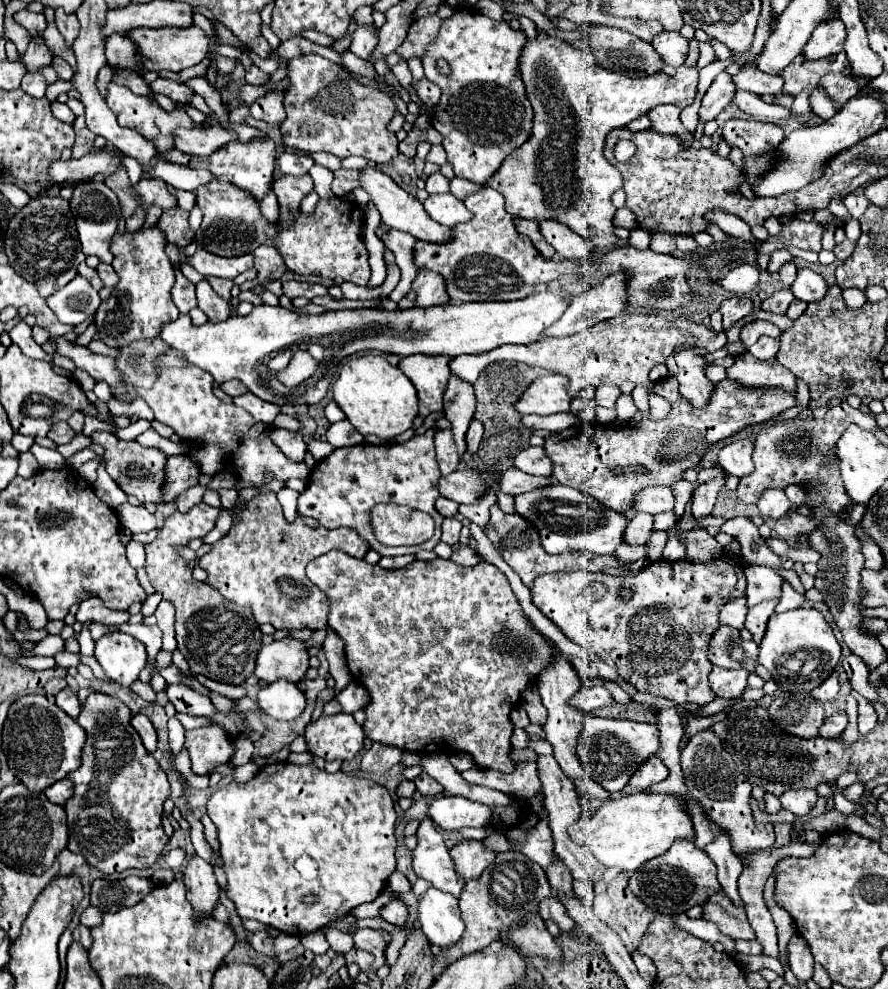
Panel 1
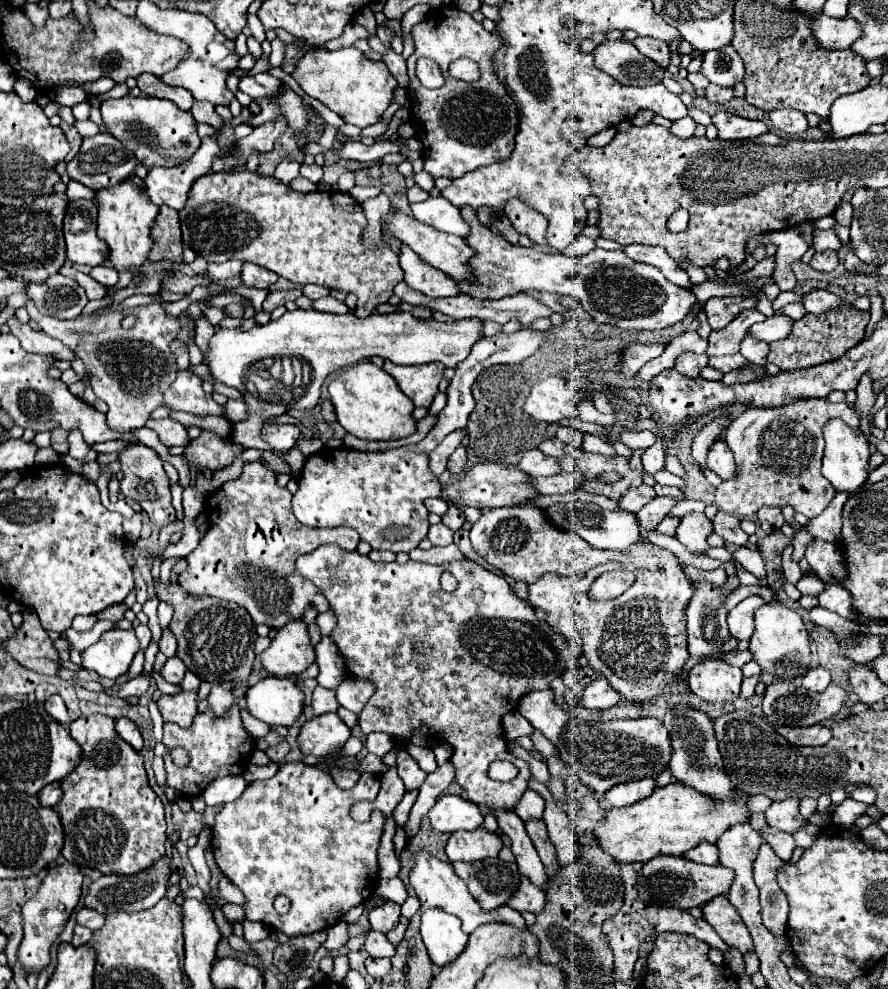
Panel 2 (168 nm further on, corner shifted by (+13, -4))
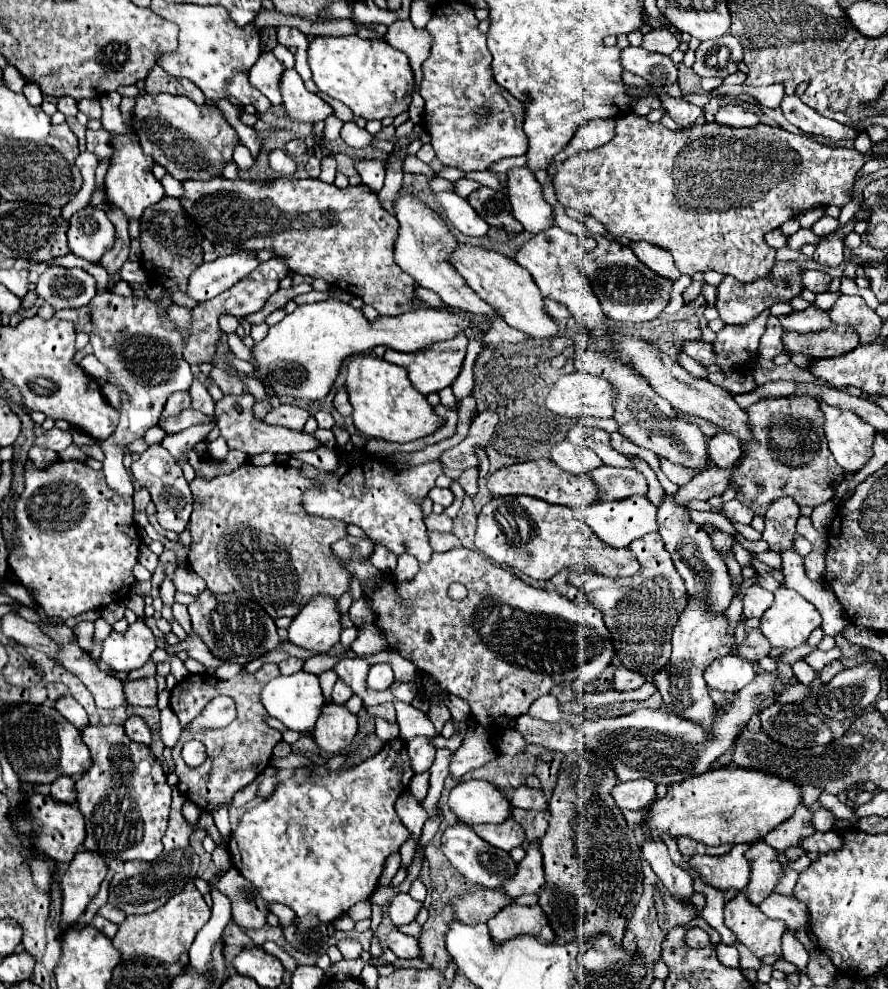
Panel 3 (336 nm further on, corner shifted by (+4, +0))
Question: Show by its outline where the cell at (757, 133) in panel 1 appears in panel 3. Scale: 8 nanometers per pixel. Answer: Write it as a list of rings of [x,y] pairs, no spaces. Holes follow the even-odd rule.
[[[731,103],[717,111],[715,121],[719,125],[727,125],[727,127],[755,127],[759,123],[759,117],[755,111]]]

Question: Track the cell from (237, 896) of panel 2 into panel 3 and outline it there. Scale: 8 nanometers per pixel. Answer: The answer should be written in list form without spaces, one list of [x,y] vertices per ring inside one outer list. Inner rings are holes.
[[[267,903],[267,905],[269,905],[269,911],[273,915],[277,915],[281,929],[285,929],[285,927],[295,923],[295,913],[287,905],[281,905],[281,903]]]

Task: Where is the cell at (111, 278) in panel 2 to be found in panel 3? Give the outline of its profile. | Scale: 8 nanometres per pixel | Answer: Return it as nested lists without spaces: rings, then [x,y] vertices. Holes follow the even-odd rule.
[[[133,261],[123,263],[123,267],[119,269],[119,277],[123,281],[127,281],[129,285],[147,283],[147,271],[141,267],[141,263],[133,263]]]

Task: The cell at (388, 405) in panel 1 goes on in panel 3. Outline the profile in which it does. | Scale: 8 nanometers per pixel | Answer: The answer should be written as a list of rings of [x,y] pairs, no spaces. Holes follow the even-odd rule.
[[[357,355],[347,367],[345,389],[353,405],[353,423],[365,437],[409,443],[431,435],[443,421],[443,417],[435,415],[427,399],[411,385],[407,371],[379,357]]]

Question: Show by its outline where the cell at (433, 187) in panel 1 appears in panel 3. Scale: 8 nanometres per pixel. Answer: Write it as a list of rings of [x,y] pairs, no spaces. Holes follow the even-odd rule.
[[[465,178],[454,182],[454,192],[464,198],[467,198],[471,192],[479,189],[480,187],[480,183]]]

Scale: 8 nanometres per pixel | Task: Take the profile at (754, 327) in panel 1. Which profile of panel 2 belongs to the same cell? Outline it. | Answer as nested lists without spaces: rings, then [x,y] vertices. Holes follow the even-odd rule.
[[[778,311],[776,315],[768,317],[766,321],[752,325],[750,335],[756,337],[756,339],[762,339],[766,343],[772,343],[772,341],[778,341],[778,339],[786,339],[786,335],[790,335],[792,323],[794,321],[788,315]]]

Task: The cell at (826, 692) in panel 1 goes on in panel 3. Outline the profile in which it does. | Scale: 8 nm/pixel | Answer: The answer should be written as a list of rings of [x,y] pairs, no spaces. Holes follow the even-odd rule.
[[[831,661],[829,665],[825,665],[823,669],[821,669],[821,673],[819,673],[819,679],[821,679],[821,683],[827,683],[827,681],[831,681],[839,671],[843,671],[843,665],[841,665],[841,661]]]

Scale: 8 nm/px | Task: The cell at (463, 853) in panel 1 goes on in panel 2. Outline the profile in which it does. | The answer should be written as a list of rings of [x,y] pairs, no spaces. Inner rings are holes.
[[[482,827],[474,831],[452,833],[446,845],[450,861],[480,861],[484,857],[498,857],[500,849],[502,849],[500,835],[486,831]]]

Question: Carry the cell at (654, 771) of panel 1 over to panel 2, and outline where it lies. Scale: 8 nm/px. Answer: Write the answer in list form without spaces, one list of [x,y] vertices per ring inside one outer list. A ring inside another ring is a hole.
[[[644,777],[640,781],[630,781],[630,783],[620,783],[600,795],[598,803],[602,809],[614,809],[614,807],[626,807],[632,805],[640,799],[646,799],[656,787],[656,781],[650,777]]]

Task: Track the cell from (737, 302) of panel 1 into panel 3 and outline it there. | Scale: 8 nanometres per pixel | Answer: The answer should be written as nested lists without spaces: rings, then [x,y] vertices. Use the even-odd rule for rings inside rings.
[[[783,263],[783,265],[775,265],[769,277],[751,281],[751,283],[741,283],[737,279],[725,277],[723,283],[717,287],[717,309],[719,309],[719,317],[729,323],[729,325],[737,325],[737,323],[747,323],[751,321],[755,315],[759,315],[761,311],[769,309],[773,303],[779,301],[791,301],[793,297],[797,297],[803,289],[801,281],[799,281],[799,267],[795,263]],[[785,277],[793,277],[793,285],[791,283],[783,283]]]

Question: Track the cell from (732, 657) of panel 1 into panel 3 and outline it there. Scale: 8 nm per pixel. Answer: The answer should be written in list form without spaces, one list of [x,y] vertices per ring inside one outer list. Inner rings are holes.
[[[665,495],[659,511],[657,511],[657,525],[659,525],[659,535],[665,541],[665,549],[671,553],[671,559],[679,571],[679,575],[685,579],[687,583],[687,591],[691,599],[699,599],[707,603],[707,609],[715,615],[725,615],[733,595],[735,595],[735,583],[729,575],[729,569],[723,561],[723,557],[719,557],[719,553],[713,549],[709,535],[697,527],[695,523],[691,523],[689,515],[685,513],[683,507],[679,507],[671,495]]]

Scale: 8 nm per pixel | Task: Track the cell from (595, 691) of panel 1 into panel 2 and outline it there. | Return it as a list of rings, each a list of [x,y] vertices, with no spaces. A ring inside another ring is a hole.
[[[598,677],[594,679],[586,691],[584,691],[584,701],[582,705],[586,709],[610,709],[620,701],[618,691],[614,691],[614,687],[610,687],[610,683],[606,683],[606,679]]]

